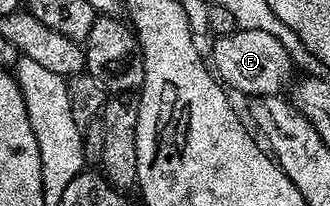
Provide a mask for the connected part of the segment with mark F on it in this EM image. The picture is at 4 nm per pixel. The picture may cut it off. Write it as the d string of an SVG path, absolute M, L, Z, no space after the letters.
M237 28L234 33L219 34L215 40L212 45L210 65L215 76L229 90L237 89L238 92L245 93L245 98L248 99L265 97L279 94L283 90L280 88L284 84L287 86L293 80L294 66L290 55L286 47L282 47L282 43L274 39L274 35L269 35L266 31Z

